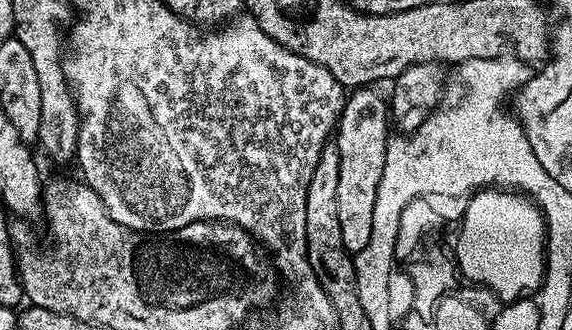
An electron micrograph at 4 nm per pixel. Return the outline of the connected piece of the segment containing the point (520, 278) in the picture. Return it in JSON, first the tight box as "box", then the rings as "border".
{"box":[458,187,545,296],"border":[[[487,187],[477,190],[468,206],[458,253],[467,262],[474,253],[474,273],[488,277],[490,284],[502,295],[513,296],[524,293],[526,281],[534,281],[534,273],[514,273],[514,269],[534,269],[534,265],[526,265],[526,253],[538,261],[538,241],[543,238],[545,221],[534,202],[506,189]]]}

